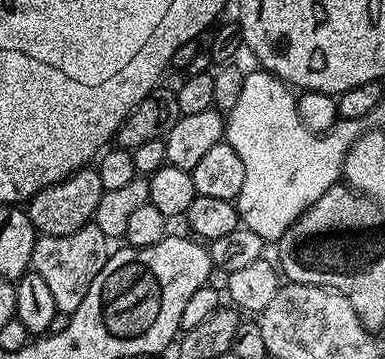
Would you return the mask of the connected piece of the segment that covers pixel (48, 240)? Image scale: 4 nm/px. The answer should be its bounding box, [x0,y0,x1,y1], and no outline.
[32,224,111,314]

